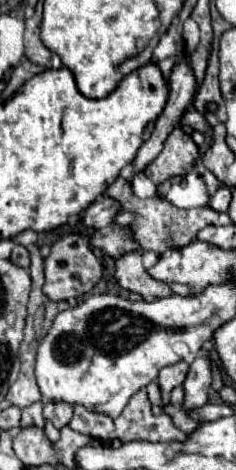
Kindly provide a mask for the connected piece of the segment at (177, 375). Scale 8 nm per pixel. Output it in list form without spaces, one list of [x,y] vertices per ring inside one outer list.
[[[177,362],[173,366],[165,366],[161,372],[159,372],[159,386],[161,386],[161,392],[163,392],[163,398],[169,396],[169,392],[175,388],[175,386],[181,386],[185,376],[189,372],[189,366],[185,362]]]

